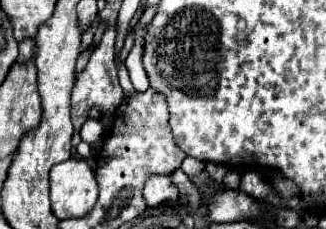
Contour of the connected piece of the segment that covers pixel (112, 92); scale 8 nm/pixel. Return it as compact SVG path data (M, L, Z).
M107 29L103 33L99 45L95 47L87 67L77 75L77 83L75 83L73 93L71 93L71 121L73 121L75 131L81 129L81 125L85 123L91 107L96 107L103 115L112 114L117 109L117 101L121 101L123 89L119 85L117 69L115 69L115 63L113 63L113 57L115 57L113 45L115 45L115 29Z

